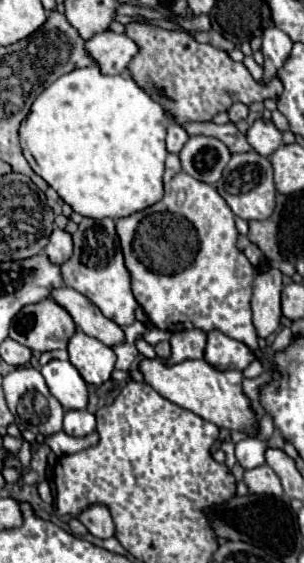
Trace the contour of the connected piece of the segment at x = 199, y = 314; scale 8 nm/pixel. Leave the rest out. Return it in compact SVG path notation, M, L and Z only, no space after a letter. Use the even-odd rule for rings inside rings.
M179 172L169 184L165 184L165 196L159 202L131 216L119 218L115 226L125 266L131 276L133 296L159 330L171 334L193 328L203 332L219 330L257 350L257 358L263 356L257 346L257 332L249 306L255 270L243 250L237 248L239 234L235 228L235 214L213 186L191 178L187 172ZM139 226L147 226L141 230L141 236L145 236L147 242L143 240L139 246L133 246ZM141 256L147 262L141 262Z

